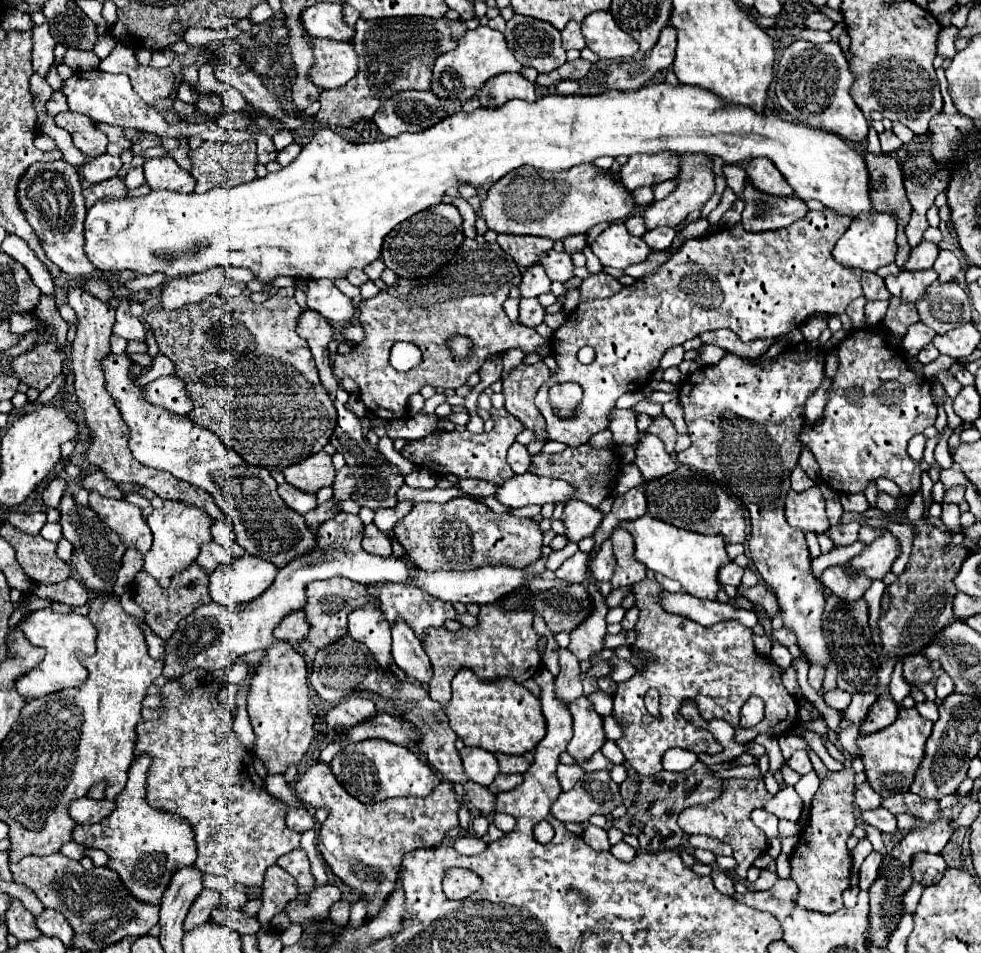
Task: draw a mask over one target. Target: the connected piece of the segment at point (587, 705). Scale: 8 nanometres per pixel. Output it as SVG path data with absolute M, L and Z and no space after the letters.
M587 697L575 699L569 709L573 713L575 735L567 745L567 753L575 759L575 763L583 763L605 743L603 717L599 717Z

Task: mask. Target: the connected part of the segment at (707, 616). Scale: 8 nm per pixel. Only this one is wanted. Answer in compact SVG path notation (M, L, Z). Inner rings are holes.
M661 591L659 595L661 607L673 615L685 615L685 619L693 619L699 625L713 625L725 619L737 619L745 627L753 627L757 623L757 615L747 609L733 609L729 603L719 601L705 601L697 599L689 593L669 593Z

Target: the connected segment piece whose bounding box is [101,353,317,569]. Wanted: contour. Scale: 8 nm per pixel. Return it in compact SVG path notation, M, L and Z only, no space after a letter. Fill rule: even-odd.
M109 353L101 361L107 391L115 399L117 409L131 431L129 449L133 457L143 465L167 471L173 477L211 493L219 509L231 519L237 533L237 543L245 549L245 553L269 559L269 563L281 569L285 563L289 563L289 559L295 559L295 555L313 551L313 547L317 547L315 533L301 515L293 513L291 507L285 507L271 473L245 463L235 451L227 449L213 431L195 425L187 415L175 415L159 405L149 403L143 397L141 387L129 379L131 365L133 359L125 353ZM295 549L301 549L301 553L295 553Z

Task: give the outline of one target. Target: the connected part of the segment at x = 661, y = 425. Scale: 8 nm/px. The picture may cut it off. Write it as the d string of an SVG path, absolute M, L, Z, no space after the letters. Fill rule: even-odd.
M661 413L659 417L653 417L653 423L649 425L649 429L645 433L653 433L657 435L663 445L665 445L665 451L667 453L673 453L675 451L675 443L677 443L677 431L673 427L673 423Z

